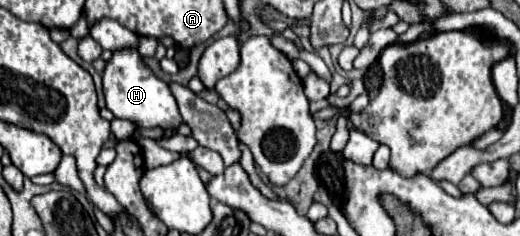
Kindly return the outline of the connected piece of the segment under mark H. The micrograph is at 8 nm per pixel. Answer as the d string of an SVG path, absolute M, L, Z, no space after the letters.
M126 47L124 51L112 51L112 57L102 73L102 91L106 107L114 113L114 117L130 119L138 127L176 129L182 123L176 99L168 85L152 73L152 69L140 59L138 51L132 51L132 47Z

